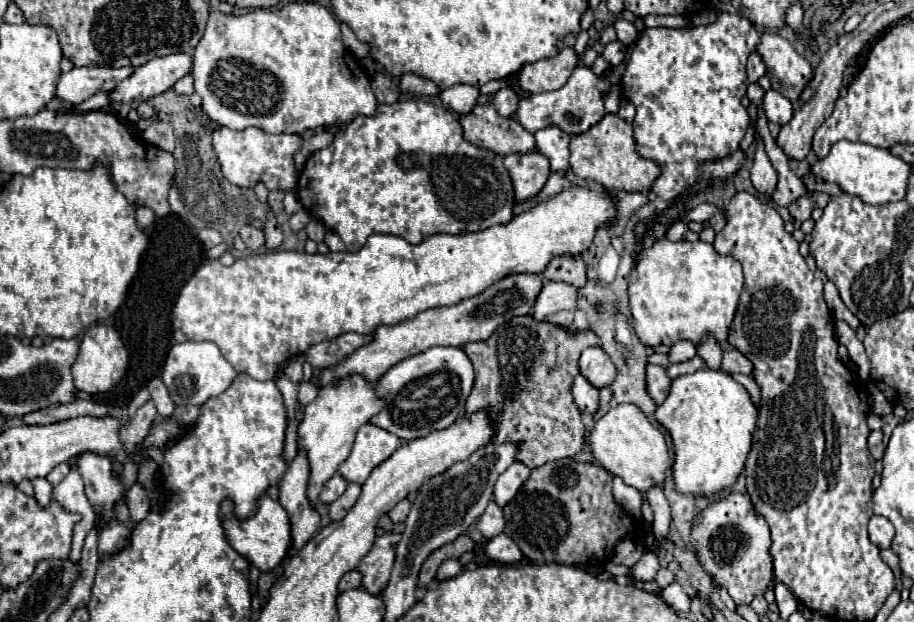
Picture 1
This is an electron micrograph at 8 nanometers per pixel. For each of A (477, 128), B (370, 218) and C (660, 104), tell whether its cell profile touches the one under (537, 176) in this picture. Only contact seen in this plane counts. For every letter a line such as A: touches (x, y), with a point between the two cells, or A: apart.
A: touches (519, 152)
B: touches (510, 178)
C: apart

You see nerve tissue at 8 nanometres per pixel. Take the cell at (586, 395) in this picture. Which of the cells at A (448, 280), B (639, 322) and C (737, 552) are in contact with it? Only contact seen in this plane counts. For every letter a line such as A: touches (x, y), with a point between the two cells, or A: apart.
A: apart
B: apart
C: apart

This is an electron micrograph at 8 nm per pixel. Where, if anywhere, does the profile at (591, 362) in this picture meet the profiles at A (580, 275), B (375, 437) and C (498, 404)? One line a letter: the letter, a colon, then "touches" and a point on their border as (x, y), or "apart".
A: apart
B: apart
C: touches (580, 355)

